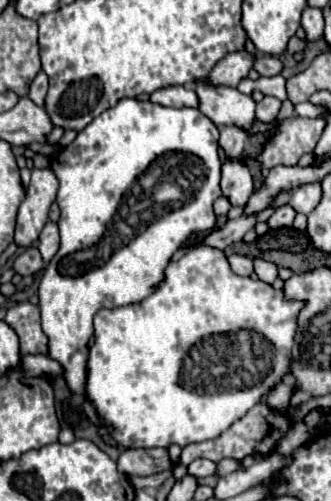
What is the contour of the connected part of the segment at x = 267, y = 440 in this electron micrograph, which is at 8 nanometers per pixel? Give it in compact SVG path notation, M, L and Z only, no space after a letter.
M258 402L252 410L246 412L246 416L242 416L240 420L236 420L222 436L218 436L214 440L208 440L208 442L198 442L198 444L186 446L182 450L180 462L184 466L188 466L196 458L208 458L208 460L220 462L224 458L242 460L248 454L262 454L262 456L266 456L266 454L270 454L276 448L276 444L286 436L288 430L290 430L290 416L282 416L282 414L270 410L266 406L266 402Z

